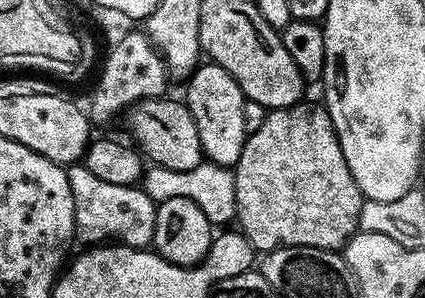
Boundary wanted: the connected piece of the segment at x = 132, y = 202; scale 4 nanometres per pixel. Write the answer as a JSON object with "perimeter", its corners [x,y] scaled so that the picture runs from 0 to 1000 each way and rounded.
{"perimeter":[[[200,547],[162,554],[155,564],[160,624],[169,634],[174,681],[174,789],[202,826],[242,819],[287,819],[296,832],[332,832],[362,815],[367,772],[367,678],[348,664],[332,628],[304,617],[271,624],[264,611],[245,611],[207,570]]]}

